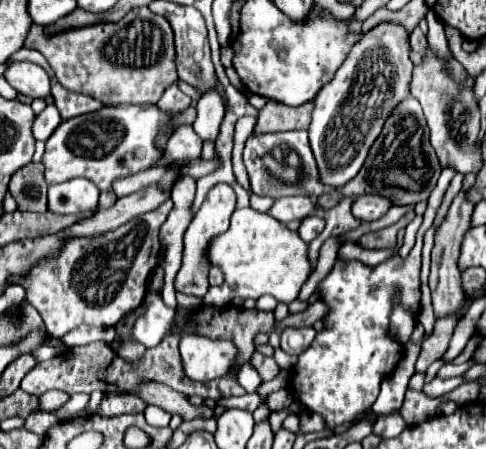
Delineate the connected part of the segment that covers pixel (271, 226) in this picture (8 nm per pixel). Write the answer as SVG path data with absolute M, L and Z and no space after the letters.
M253 208L233 212L229 230L211 238L207 246L207 260L211 266L215 264L223 270L225 282L219 287L209 287L203 298L204 306L227 306L233 298L255 300L263 294L271 294L275 300L289 304L299 296L299 290L311 272L307 244L299 238L299 234L269 214Z

